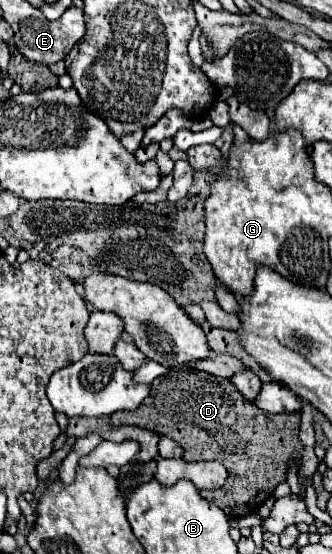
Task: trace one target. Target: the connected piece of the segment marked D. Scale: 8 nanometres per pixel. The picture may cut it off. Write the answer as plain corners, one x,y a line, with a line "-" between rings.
170,369
166,375
160,375
152,381
150,395
142,401
142,405
134,411
118,411
110,417
112,425
136,425
150,431
158,431
182,445
186,461
220,461
228,469
228,479
222,489
216,491
200,491
200,495
218,505
228,517
244,517
256,513
258,507
274,495
274,489
280,481
286,479
286,465
294,457
302,457
302,443
298,439
298,423
300,413
282,413
282,425
278,425
278,415
266,413
252,403
248,403
230,379
218,379
210,373
196,369

